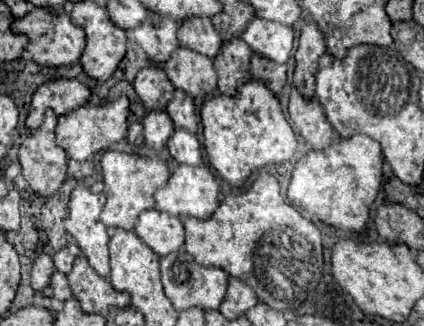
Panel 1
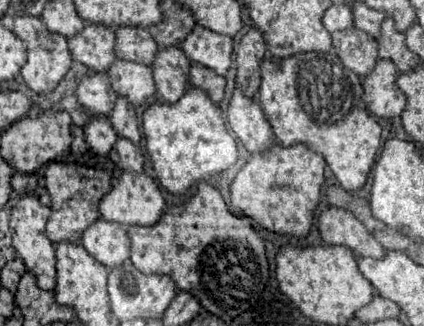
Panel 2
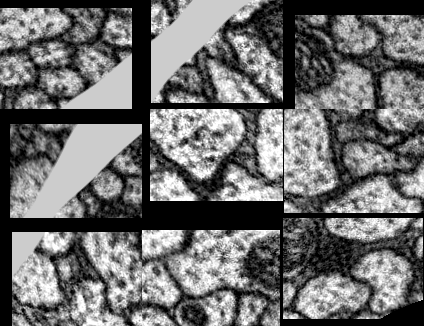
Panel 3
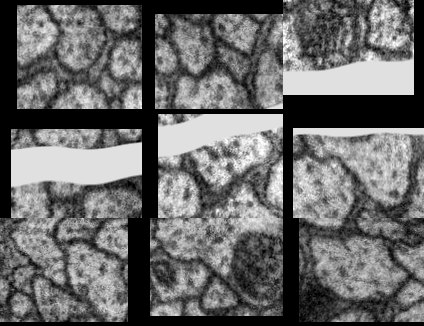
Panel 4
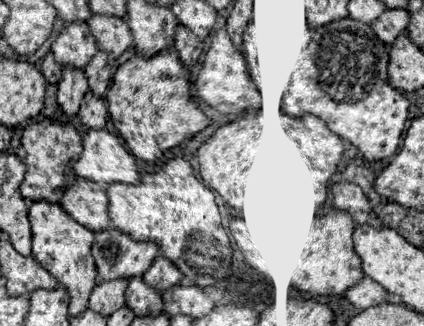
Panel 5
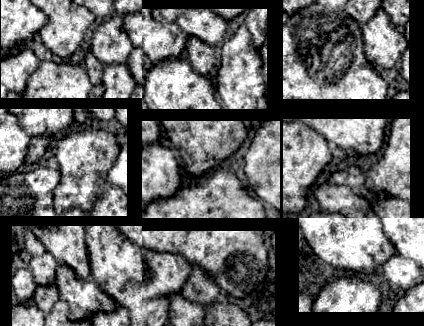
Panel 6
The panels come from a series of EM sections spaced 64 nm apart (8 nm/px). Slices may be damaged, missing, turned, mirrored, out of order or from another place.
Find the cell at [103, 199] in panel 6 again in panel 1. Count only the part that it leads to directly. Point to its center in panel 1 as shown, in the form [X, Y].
[163, 234]

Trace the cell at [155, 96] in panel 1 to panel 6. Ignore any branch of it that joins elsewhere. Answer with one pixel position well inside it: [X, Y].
[110, 45]

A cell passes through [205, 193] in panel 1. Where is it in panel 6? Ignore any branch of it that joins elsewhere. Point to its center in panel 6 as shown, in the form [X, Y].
[155, 175]

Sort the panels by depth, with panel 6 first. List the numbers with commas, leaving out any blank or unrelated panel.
6, 5, 4, 3, 2, 1

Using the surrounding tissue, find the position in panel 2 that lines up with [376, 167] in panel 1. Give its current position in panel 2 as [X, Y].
[320, 180]

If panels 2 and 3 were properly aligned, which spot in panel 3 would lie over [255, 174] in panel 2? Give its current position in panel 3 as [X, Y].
[277, 140]

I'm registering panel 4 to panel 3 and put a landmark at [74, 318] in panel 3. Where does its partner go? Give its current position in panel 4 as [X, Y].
[19, 238]

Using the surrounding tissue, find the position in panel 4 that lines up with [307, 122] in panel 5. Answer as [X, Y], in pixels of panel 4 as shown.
[328, 157]

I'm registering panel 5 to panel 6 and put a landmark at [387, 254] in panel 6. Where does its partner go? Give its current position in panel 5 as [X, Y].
[348, 272]

